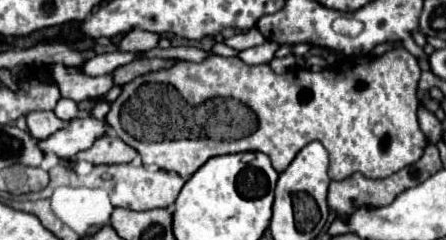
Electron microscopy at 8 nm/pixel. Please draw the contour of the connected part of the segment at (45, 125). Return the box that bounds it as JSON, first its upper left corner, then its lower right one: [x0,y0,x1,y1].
[25,112,63,140]

